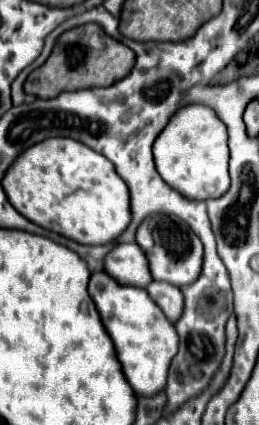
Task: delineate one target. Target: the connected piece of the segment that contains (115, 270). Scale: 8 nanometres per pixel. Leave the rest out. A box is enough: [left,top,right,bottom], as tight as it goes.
[105,243,153,289]

